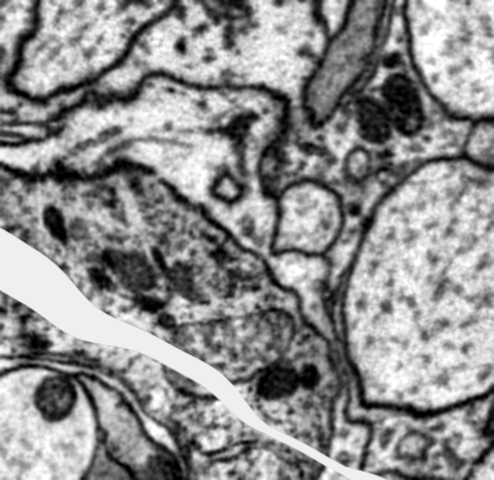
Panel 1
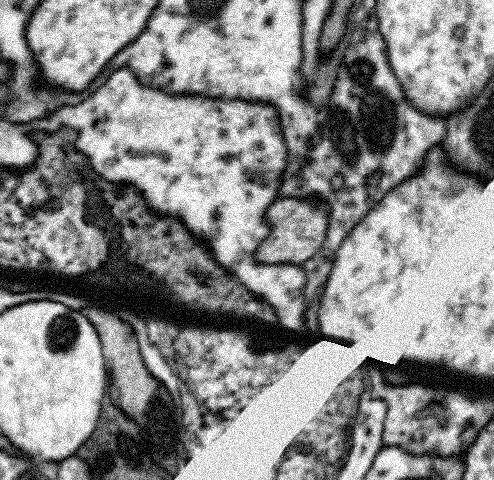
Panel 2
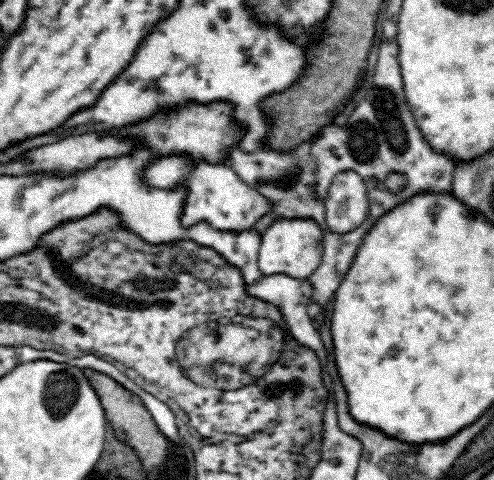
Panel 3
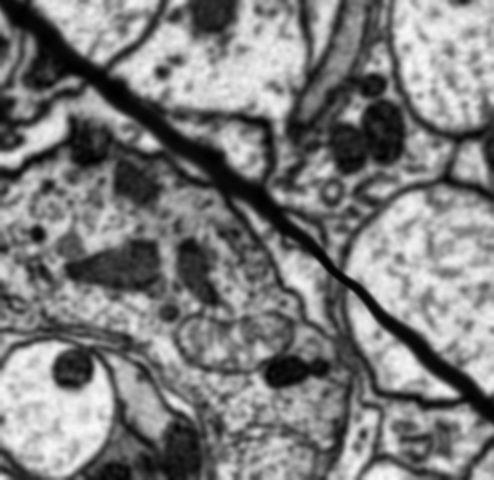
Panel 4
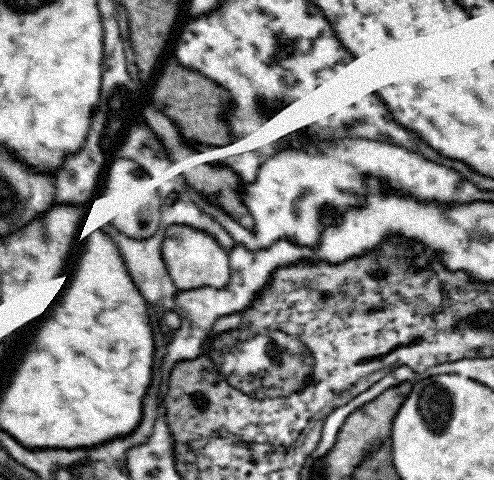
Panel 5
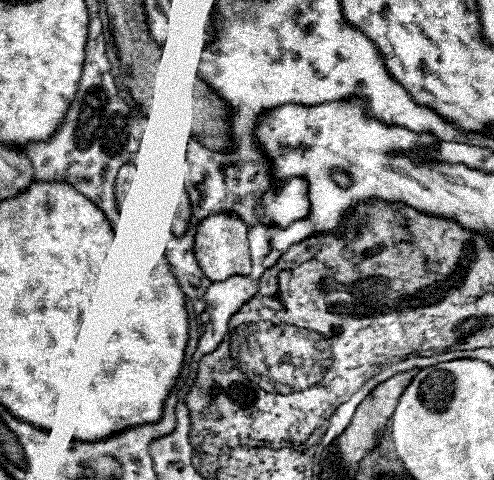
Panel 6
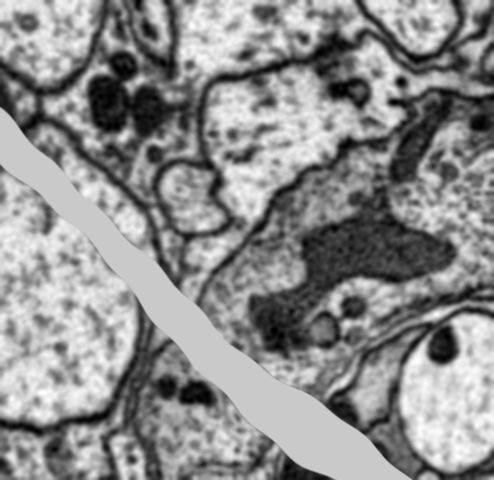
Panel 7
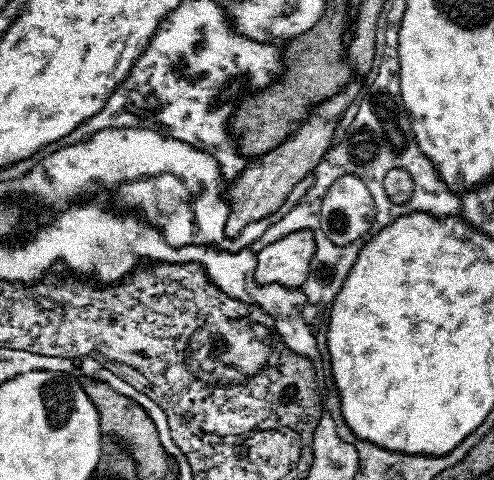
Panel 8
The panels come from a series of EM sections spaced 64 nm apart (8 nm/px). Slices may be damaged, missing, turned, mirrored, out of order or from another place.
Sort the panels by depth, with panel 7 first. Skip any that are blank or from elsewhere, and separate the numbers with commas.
7, 2, 4, 1, 6, 3, 5, 8

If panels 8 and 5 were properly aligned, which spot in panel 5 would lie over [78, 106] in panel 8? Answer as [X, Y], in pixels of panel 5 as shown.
[417, 122]

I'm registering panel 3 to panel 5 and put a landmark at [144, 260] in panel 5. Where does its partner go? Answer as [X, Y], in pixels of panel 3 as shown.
[335, 258]

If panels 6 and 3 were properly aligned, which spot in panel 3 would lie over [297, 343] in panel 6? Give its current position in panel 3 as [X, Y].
[207, 340]

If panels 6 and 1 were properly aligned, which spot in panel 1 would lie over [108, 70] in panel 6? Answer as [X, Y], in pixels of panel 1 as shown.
[383, 59]

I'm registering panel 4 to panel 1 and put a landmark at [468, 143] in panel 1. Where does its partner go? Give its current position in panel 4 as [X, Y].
[448, 172]

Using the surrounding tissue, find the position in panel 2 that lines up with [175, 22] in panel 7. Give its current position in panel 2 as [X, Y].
[304, 23]

